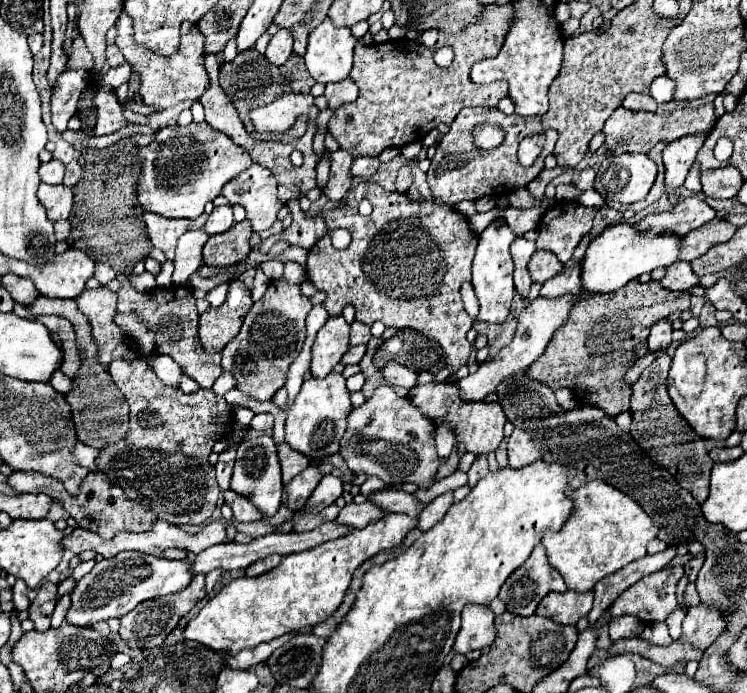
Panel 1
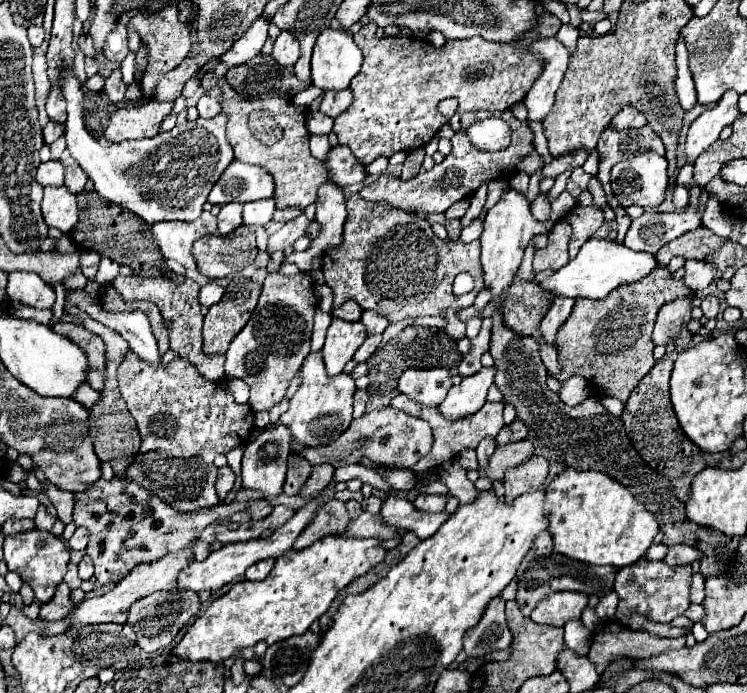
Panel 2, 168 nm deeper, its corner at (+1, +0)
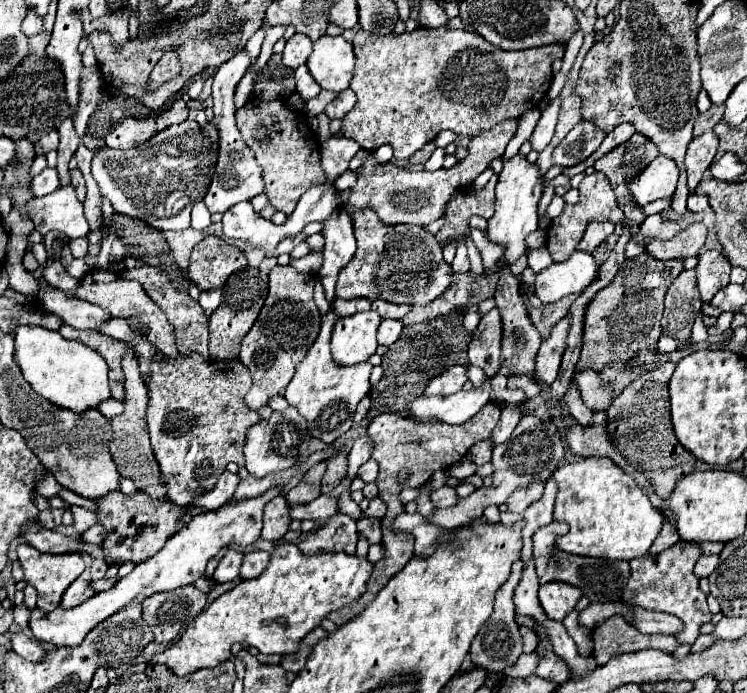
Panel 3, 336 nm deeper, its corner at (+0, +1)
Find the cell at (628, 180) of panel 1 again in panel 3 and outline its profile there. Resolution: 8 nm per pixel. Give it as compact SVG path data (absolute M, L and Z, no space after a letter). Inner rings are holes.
M659 155L639 177L629 181L629 191L643 207L651 201L671 197L679 179L679 167L673 159Z

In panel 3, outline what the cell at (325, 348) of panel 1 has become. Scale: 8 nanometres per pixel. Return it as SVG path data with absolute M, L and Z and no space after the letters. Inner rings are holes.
M377 311L341 317L331 337L331 353L339 365L355 365L367 361L377 351L377 329L383 319Z

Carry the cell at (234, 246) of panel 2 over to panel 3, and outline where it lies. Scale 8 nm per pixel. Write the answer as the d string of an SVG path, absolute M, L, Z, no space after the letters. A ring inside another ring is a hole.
M205 237L191 253L191 265L187 277L201 289L219 289L231 273L243 269L247 259L243 251L219 237Z

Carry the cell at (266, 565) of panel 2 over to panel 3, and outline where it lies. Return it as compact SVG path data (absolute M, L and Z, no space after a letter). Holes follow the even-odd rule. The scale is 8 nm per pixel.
M265 551L245 553L243 563L241 563L241 577L243 579L255 579L255 577L259 577L265 571L267 563L269 563L269 553L265 553Z

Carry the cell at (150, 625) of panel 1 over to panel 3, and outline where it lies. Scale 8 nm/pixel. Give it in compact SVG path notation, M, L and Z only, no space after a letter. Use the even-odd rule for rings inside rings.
M193 585L177 587L169 593L153 593L151 597L147 597L143 601L143 617L153 629L157 643L171 643L187 627L187 623L191 623L203 611L205 603L207 603L207 593L195 589Z

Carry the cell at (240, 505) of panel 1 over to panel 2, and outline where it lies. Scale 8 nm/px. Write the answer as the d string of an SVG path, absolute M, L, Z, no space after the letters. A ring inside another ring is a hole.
M264 498L252 500L252 502L248 502L246 512L248 512L248 516L252 520L260 520L260 518L264 518L264 516L268 516L272 512L272 504L268 504Z

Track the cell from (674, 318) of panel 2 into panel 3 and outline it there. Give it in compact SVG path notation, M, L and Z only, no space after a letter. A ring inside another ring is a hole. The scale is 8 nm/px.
M695 269L683 271L667 289L665 313L663 313L663 333L671 335L679 343L691 337L691 327L701 313L701 295L697 289Z

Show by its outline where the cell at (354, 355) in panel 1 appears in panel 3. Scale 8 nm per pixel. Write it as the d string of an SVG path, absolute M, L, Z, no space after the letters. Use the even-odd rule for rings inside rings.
M383 319L383 323L379 325L379 333L377 333L379 345L393 345L399 339L401 331L403 331L403 321Z

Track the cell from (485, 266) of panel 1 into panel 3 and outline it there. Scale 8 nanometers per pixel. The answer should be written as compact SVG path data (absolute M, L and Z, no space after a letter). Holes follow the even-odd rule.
M515 155L511 159L503 161L503 171L499 173L499 181L495 187L495 215L489 219L489 231L487 237L493 243L501 243L505 245L505 255L503 259L497 263L497 267L501 265L511 265L515 263L525 247L525 237L529 233L533 233L537 229L539 223L539 215L537 215L537 205L539 199L543 195L543 187L545 187L545 177L539 171L539 167L535 163L529 163L527 157L523 155Z

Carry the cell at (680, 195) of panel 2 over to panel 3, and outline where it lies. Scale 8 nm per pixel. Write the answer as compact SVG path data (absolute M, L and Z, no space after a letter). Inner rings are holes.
M695 193L689 195L689 201L687 201L687 209L689 211L699 213L699 211L705 211L707 207L709 207L709 201L703 195L695 195Z

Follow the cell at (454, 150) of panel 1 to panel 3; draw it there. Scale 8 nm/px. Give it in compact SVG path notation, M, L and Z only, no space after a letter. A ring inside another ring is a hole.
M507 119L501 121L495 129L491 131L481 131L477 137L471 139L469 143L469 155L453 169L439 169L439 171L413 171L413 169L405 169L405 167L397 167L391 161L389 163L377 163L373 155L367 157L367 161L357 169L357 183L347 189L341 191L341 207L343 211L347 211L349 215L353 215L355 211L361 209L373 209L379 215L379 221L385 225L429 225L435 219L439 219L445 211L447 201L451 199L451 195L465 185L471 185L475 181L475 177L479 173L483 173L489 163L497 157L503 155L507 143L511 141L511 137L517 131L517 121L515 119Z

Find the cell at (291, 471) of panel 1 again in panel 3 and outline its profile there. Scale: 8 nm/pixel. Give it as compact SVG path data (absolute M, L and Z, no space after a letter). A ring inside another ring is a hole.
M321 461L317 465L313 465L305 477L301 479L301 483L297 487L293 487L285 499L289 505L305 505L307 501L313 501L321 495L321 477L325 475L325 469L327 469L327 463Z

